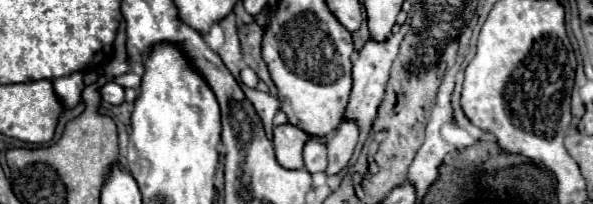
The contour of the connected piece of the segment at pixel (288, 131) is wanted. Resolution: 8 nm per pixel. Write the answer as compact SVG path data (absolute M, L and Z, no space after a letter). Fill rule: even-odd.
M293 124L275 126L273 144L275 144L277 162L283 168L289 168L289 170L303 168L303 148L305 148L305 140L309 140L309 136L305 132L301 132Z

